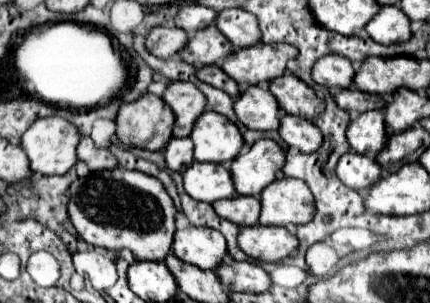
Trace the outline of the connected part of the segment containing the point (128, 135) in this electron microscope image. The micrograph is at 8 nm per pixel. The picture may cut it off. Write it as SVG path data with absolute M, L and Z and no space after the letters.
M144 94L136 102L120 106L116 136L126 146L158 152L172 138L172 122L172 108L160 96Z

